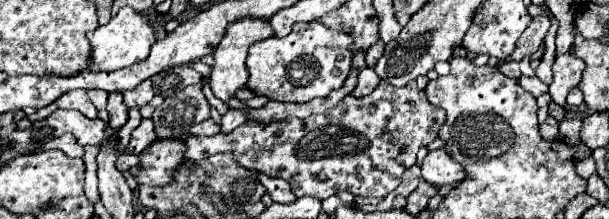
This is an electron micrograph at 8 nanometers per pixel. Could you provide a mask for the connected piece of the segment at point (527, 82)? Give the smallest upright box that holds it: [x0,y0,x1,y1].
[518,75,548,98]

